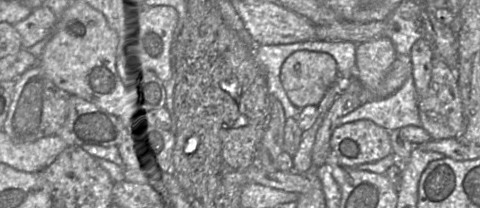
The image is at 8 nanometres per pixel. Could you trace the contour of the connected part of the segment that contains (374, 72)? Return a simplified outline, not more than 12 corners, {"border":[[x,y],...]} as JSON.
{"border":[[385,36],[357,44],[357,77],[376,91],[397,56]]}

